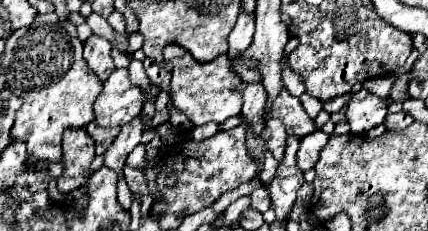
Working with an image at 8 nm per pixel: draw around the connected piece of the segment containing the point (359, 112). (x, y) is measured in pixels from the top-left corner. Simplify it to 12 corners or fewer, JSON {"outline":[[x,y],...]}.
{"outline":[[360,89],[346,107],[352,135],[366,135],[388,113],[388,99]]}

